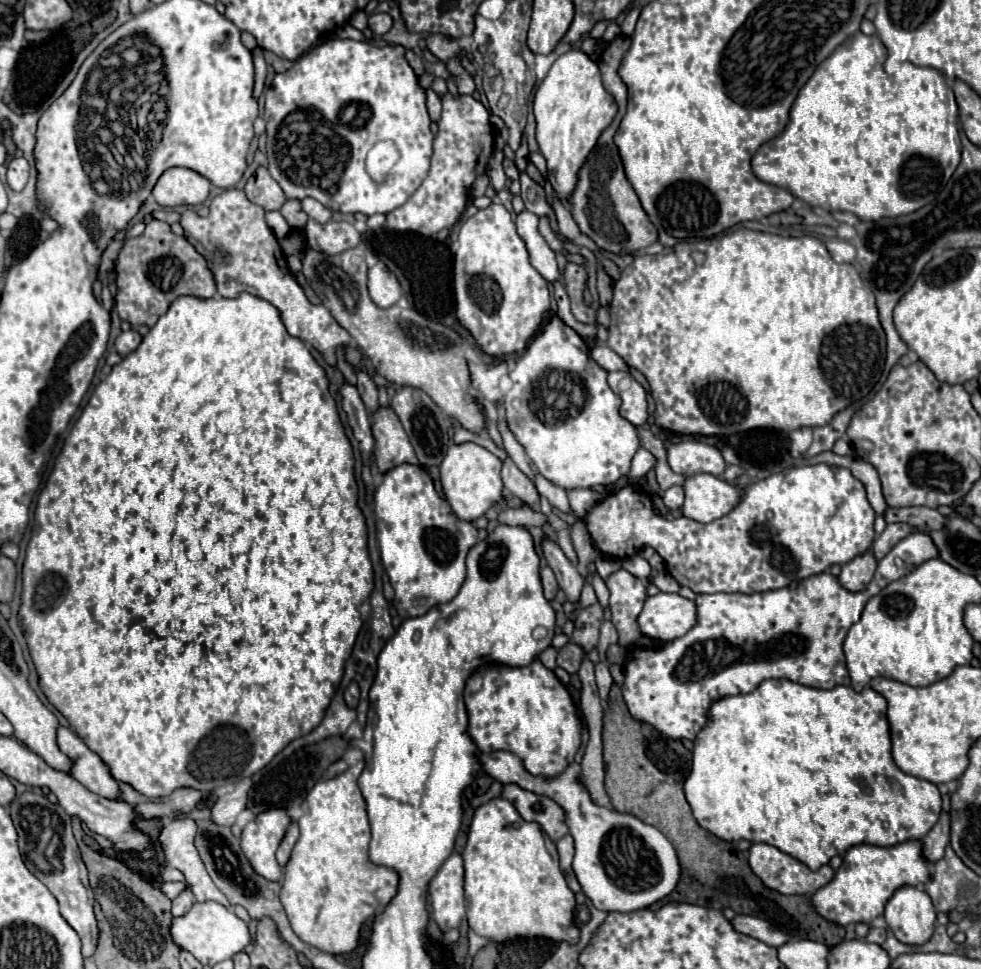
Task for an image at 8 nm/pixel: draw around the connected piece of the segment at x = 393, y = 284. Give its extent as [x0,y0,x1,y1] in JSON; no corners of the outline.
[368,262,402,308]

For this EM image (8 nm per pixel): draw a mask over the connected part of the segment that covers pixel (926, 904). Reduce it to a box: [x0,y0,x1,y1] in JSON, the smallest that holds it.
[884,886,936,944]

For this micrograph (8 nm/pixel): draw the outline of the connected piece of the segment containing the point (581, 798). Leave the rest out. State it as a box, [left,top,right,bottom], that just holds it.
[478,750,680,912]

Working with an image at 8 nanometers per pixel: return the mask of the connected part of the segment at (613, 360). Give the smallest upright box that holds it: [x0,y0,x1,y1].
[590,346,628,372]

